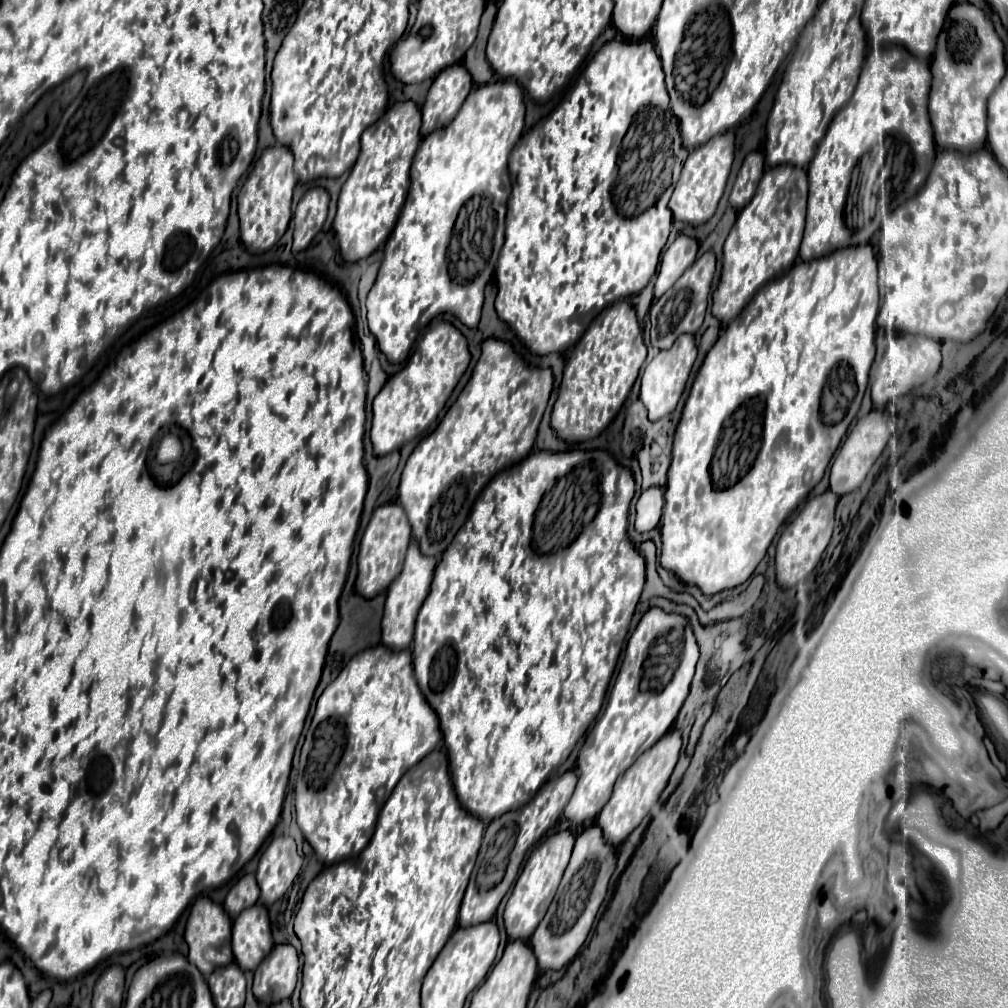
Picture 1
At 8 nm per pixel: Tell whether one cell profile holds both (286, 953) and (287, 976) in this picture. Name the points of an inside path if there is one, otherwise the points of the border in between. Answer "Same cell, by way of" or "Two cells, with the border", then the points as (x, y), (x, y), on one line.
Same cell, by way of (290, 974)

